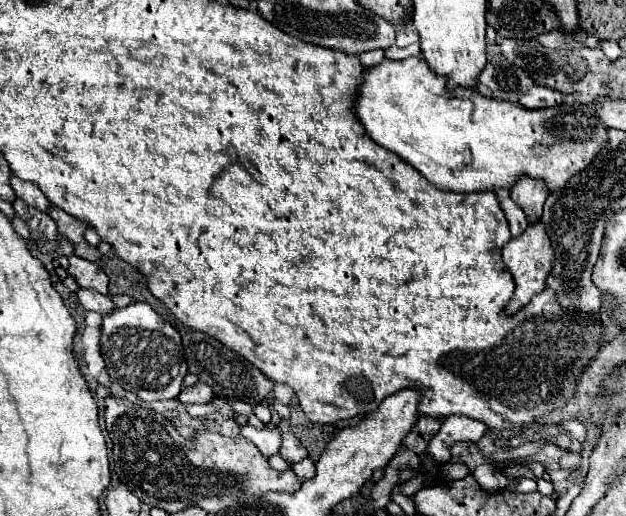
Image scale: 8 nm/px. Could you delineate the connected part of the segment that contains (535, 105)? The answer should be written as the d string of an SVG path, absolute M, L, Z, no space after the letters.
M533 86L527 94L519 98L519 104L527 110L539 110L539 108L559 106L561 100L563 100L563 94L557 90L549 90L545 86Z

